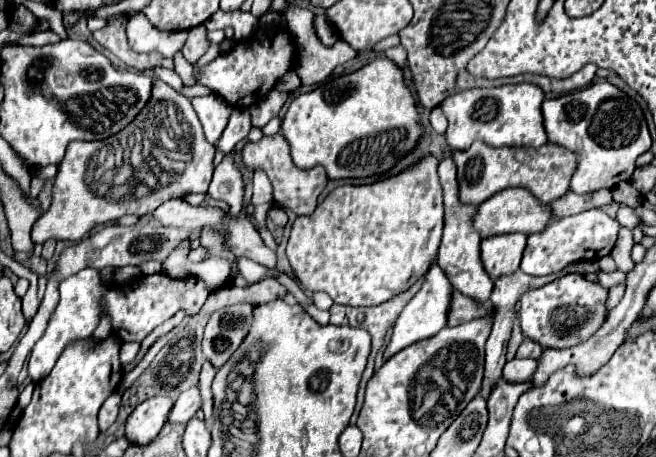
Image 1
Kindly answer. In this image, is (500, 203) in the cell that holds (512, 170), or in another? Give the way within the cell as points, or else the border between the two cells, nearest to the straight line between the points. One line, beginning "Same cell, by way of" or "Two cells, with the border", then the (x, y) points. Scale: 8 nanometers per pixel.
Two cells, with the border (476, 206), (492, 197), (492, 195), (504, 191), (504, 189), (518, 187), (531, 191), (532, 195), (540, 203), (551, 206)

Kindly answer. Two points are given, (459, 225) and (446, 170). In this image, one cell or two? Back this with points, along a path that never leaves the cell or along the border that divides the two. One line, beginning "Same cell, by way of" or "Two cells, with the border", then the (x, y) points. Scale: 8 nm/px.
Same cell, by way of (451, 198)

